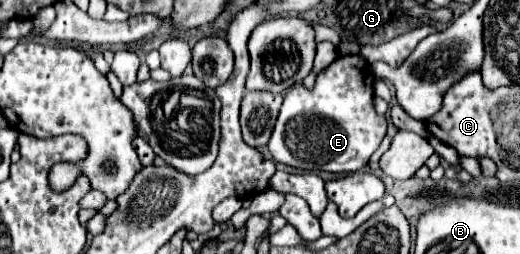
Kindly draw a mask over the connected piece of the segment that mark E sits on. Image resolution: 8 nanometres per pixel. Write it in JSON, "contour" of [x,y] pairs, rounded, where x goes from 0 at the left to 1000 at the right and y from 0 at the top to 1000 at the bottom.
{"contour":[[[692,213],[650,220],[627,276],[608,299],[604,346],[592,354],[581,331],[546,362],[538,457],[513,579],[531,638],[581,661],[581,669],[627,669],[627,677],[688,677],[731,575],[742,528],[742,457],[719,433],[719,291]]]}

